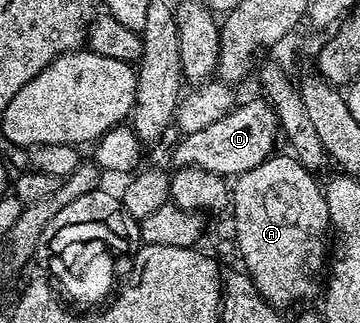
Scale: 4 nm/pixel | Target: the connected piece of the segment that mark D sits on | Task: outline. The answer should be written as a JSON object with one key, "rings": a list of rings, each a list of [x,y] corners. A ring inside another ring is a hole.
{"rings":[[[266,98],[251,99],[248,103],[236,106],[234,109],[222,115],[213,125],[201,129],[197,133],[189,133],[180,138],[180,143],[176,145],[175,152],[172,153],[171,159],[175,162],[176,168],[181,167],[200,167],[206,171],[212,171],[214,175],[224,177],[238,177],[244,175],[249,169],[261,165],[266,159],[271,158],[275,147],[275,131],[277,132],[277,120],[275,112],[271,109],[271,104]]]}

